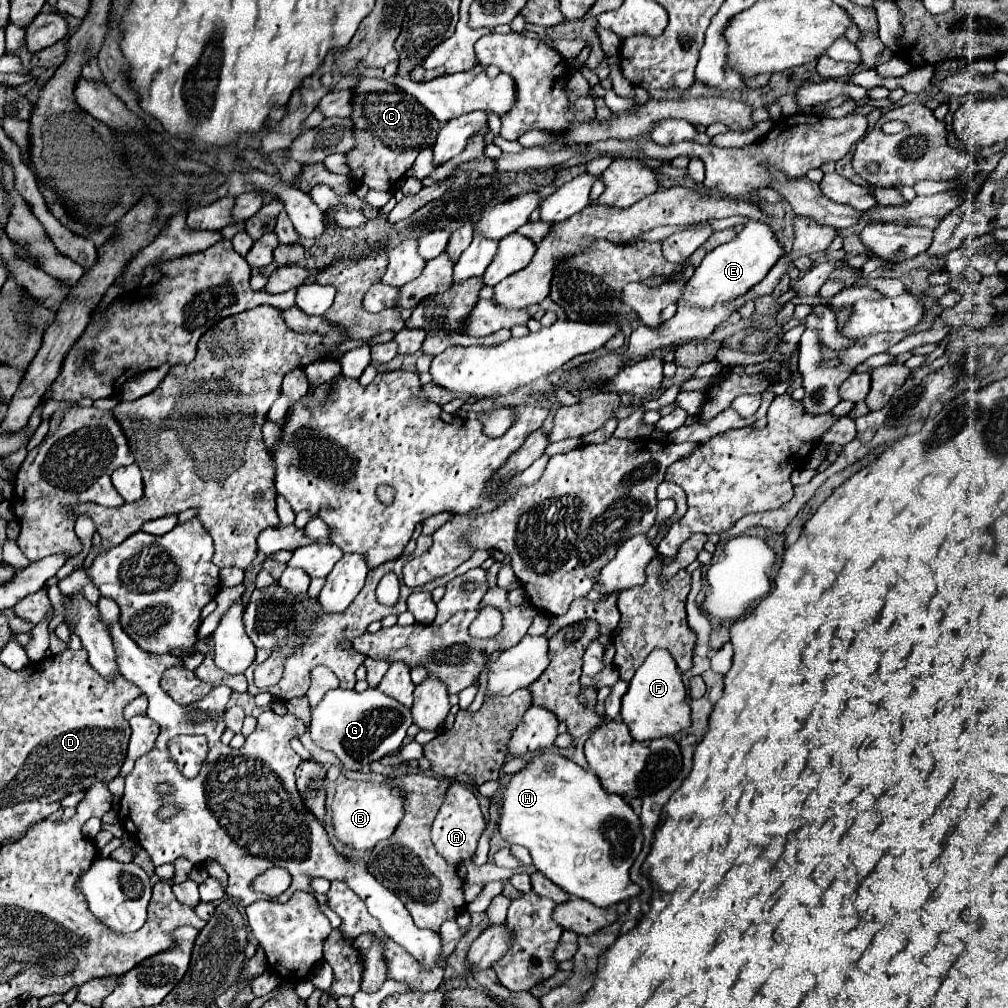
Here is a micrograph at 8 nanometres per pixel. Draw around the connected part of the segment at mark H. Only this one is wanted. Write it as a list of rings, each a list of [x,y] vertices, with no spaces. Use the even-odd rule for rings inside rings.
[[[538,751],[536,755],[530,755],[526,767],[510,775],[510,781],[504,783],[500,789],[498,831],[506,843],[526,847],[534,867],[568,895],[586,899],[596,907],[610,907],[640,893],[640,887],[628,879],[628,869],[642,849],[638,815],[622,797],[606,793],[592,771],[582,769],[556,751]]]

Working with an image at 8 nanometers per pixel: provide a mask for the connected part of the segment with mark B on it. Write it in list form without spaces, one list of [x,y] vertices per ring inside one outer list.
[[[344,781],[336,787],[332,801],[332,827],[336,839],[356,851],[372,849],[378,841],[388,839],[404,815],[404,799],[398,789],[390,785],[376,785],[366,781]]]

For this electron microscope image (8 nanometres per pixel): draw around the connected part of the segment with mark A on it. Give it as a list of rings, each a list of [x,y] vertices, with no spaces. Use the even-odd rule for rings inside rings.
[[[452,783],[448,787],[444,803],[432,823],[432,843],[438,849],[438,853],[448,863],[454,863],[454,865],[470,860],[477,850],[484,829],[486,829],[486,821],[480,811],[480,803],[478,803],[476,795],[468,787],[464,787],[460,783]]]

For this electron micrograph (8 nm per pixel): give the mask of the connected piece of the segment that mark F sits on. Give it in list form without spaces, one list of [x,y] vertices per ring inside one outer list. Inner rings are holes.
[[[656,649],[640,665],[622,699],[620,717],[628,725],[636,741],[672,737],[674,733],[690,725],[690,705],[686,703],[686,689],[680,679],[680,671],[668,651]]]

